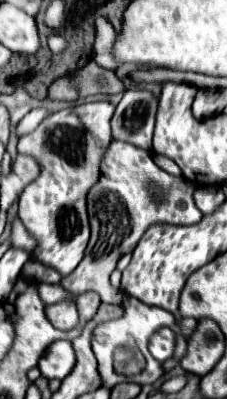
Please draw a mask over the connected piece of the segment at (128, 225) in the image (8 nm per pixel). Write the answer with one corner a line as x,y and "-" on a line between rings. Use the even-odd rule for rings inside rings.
112,141
104,159
102,159
102,175
100,181
90,189
88,193
88,215
90,215
90,227
92,227
92,237
90,243
86,247
84,259
80,261
80,265
62,279
62,287
72,291
72,293
86,293
86,291
96,291
102,299
102,303
122,303
122,291
114,289
110,285
110,275
116,269
118,259
124,253
132,253
134,247
138,245
140,237
146,233
148,227
158,225
158,223
168,223
168,225
194,225
200,223
202,219
202,211
196,207
194,203
194,185
190,181
186,181
184,177
174,177
170,173
166,173
164,169
160,169
152,155
132,143
124,143
124,141
-
146,181
154,181
156,185
164,187
164,199
158,203
150,197
148,193
148,183

